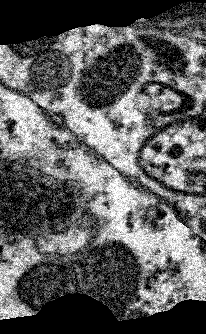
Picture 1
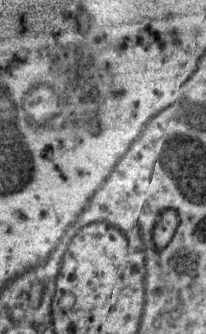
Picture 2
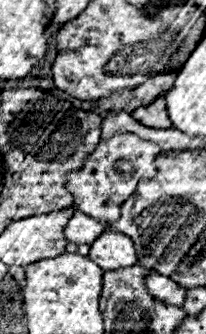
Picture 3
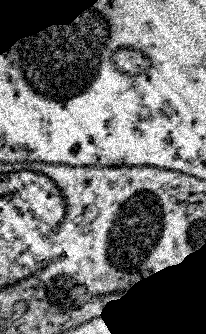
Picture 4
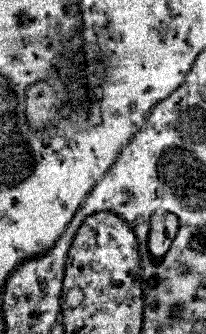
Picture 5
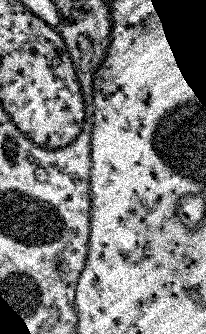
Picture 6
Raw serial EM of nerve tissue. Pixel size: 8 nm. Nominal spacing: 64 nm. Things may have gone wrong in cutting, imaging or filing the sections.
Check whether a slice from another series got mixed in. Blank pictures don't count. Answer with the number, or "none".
3

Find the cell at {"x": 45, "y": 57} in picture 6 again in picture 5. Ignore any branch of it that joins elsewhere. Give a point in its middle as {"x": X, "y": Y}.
{"x": 103, "y": 333}

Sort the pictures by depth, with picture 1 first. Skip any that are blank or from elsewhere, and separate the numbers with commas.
1, 5, 2, 6, 4

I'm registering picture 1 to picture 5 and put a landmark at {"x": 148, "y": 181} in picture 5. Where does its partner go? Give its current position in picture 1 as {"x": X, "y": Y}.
{"x": 110, "y": 113}

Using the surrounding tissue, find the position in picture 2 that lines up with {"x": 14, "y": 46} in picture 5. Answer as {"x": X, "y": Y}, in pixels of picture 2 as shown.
{"x": 14, "y": 52}

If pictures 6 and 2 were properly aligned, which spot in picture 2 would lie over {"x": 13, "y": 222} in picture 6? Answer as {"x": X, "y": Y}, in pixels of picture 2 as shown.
{"x": 203, "y": 169}

